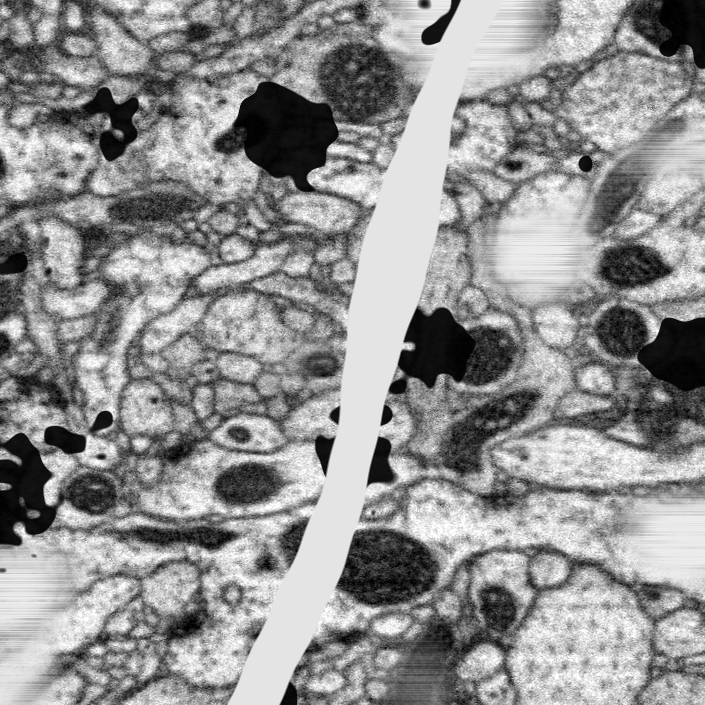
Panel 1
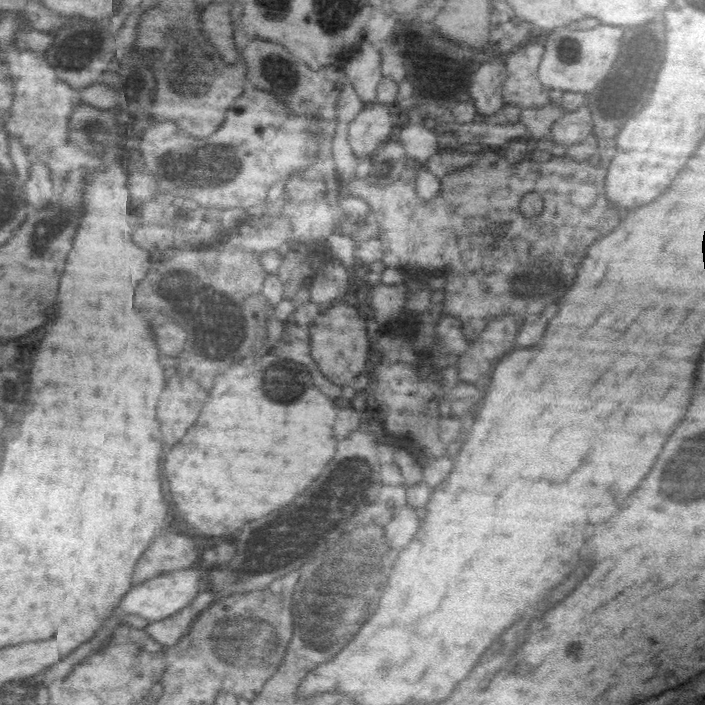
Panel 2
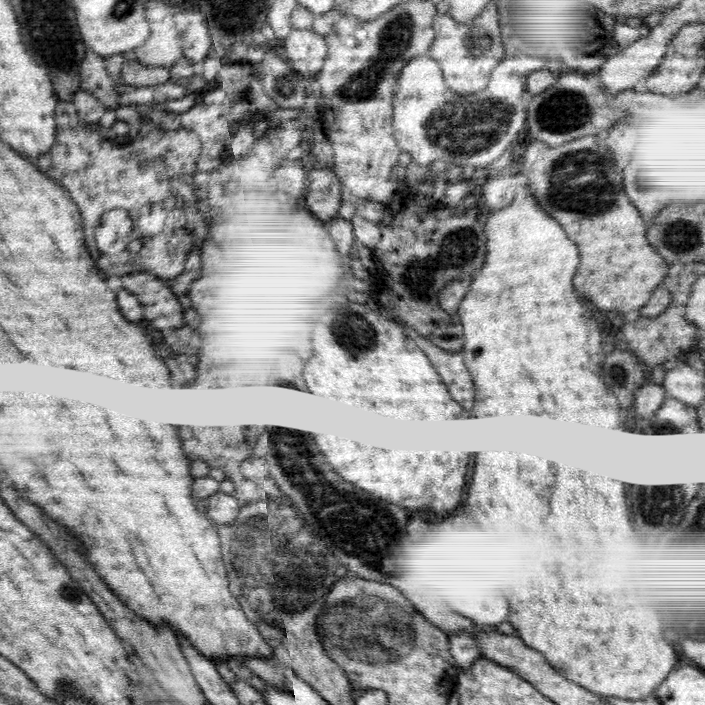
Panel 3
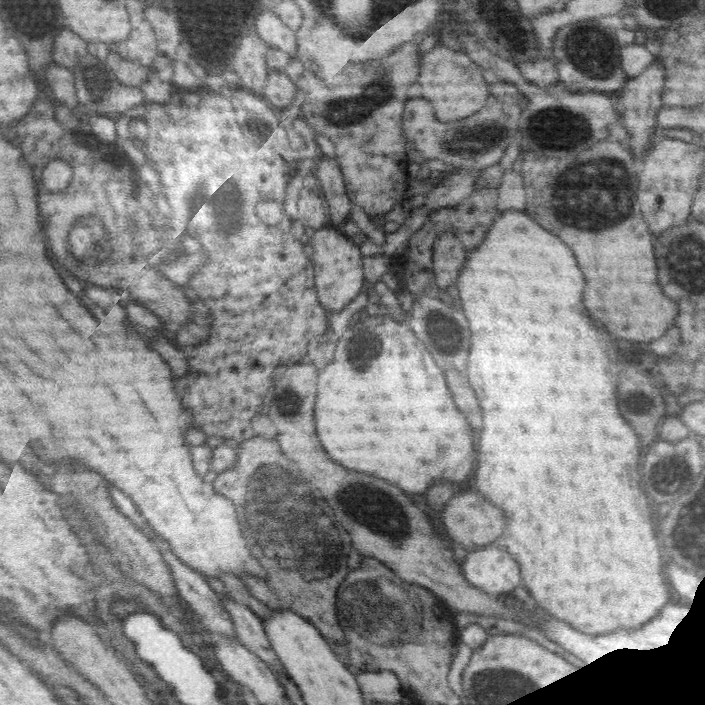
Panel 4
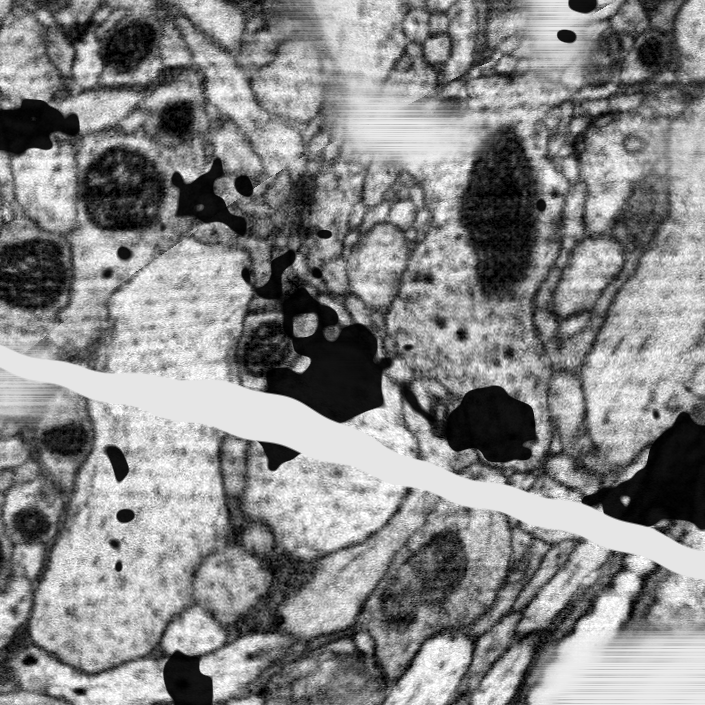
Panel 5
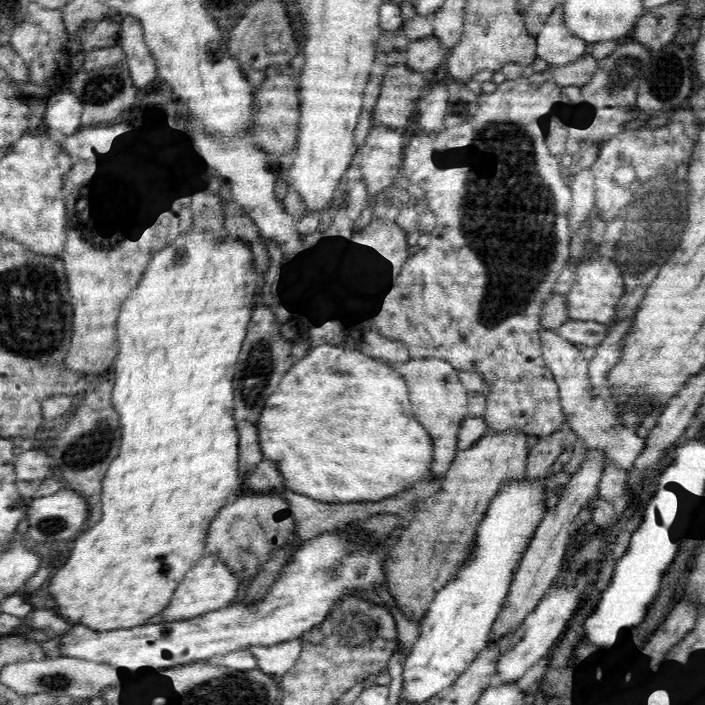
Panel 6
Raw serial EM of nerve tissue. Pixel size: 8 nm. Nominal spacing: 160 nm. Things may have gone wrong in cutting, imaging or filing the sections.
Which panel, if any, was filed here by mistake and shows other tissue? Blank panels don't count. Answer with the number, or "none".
1

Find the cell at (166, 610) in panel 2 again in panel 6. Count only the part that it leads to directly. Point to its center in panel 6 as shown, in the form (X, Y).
(210, 583)

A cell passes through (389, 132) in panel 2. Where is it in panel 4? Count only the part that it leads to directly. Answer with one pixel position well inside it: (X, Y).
(280, 89)

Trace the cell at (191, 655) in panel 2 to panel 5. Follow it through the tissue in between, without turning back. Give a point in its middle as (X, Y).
(325, 693)

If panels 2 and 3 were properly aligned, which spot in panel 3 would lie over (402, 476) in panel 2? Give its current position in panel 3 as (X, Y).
(245, 467)

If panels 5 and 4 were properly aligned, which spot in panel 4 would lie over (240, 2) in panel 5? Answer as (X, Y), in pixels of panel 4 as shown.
(488, 26)

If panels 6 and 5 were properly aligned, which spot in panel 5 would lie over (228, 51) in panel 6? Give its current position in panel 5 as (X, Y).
(260, 28)

